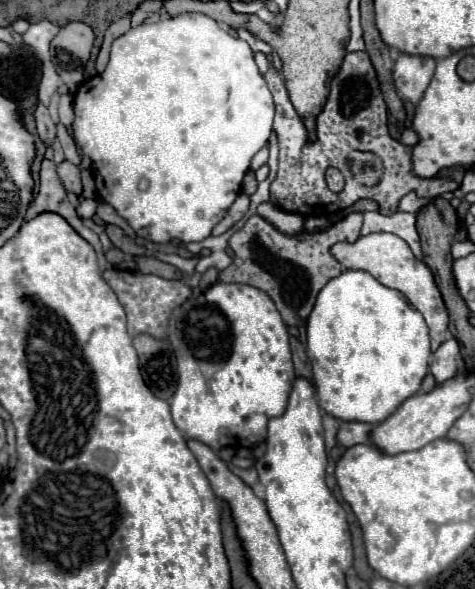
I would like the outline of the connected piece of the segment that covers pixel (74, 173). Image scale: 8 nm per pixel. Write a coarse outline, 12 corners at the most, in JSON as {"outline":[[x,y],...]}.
{"outline":[[72,163],[58,165],[66,191],[82,193],[80,169]]}

